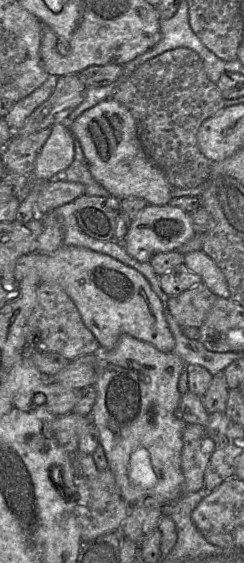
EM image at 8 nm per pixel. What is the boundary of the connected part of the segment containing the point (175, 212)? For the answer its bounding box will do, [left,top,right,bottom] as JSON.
[122,205,195,262]

